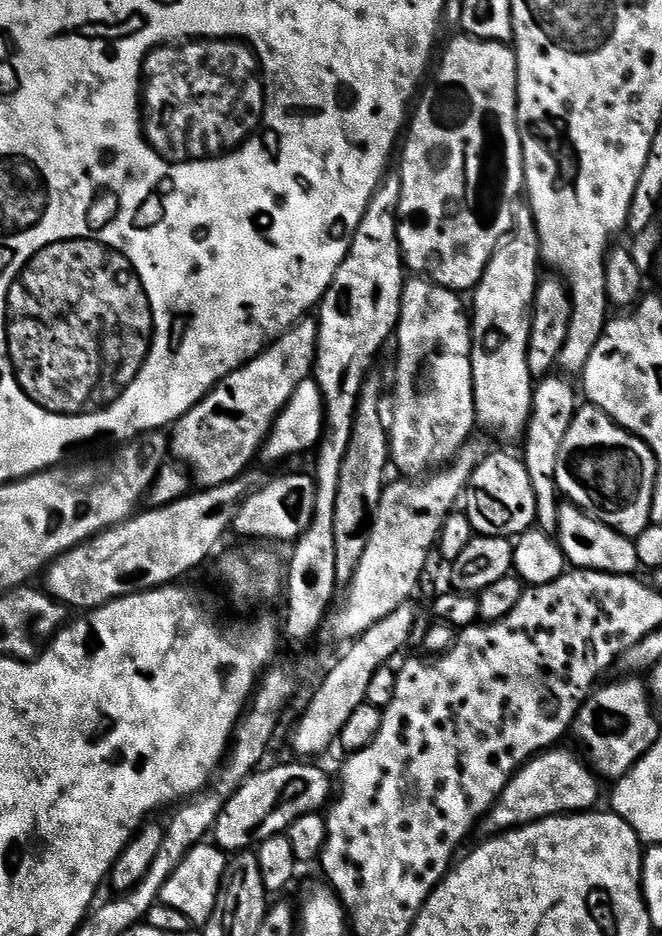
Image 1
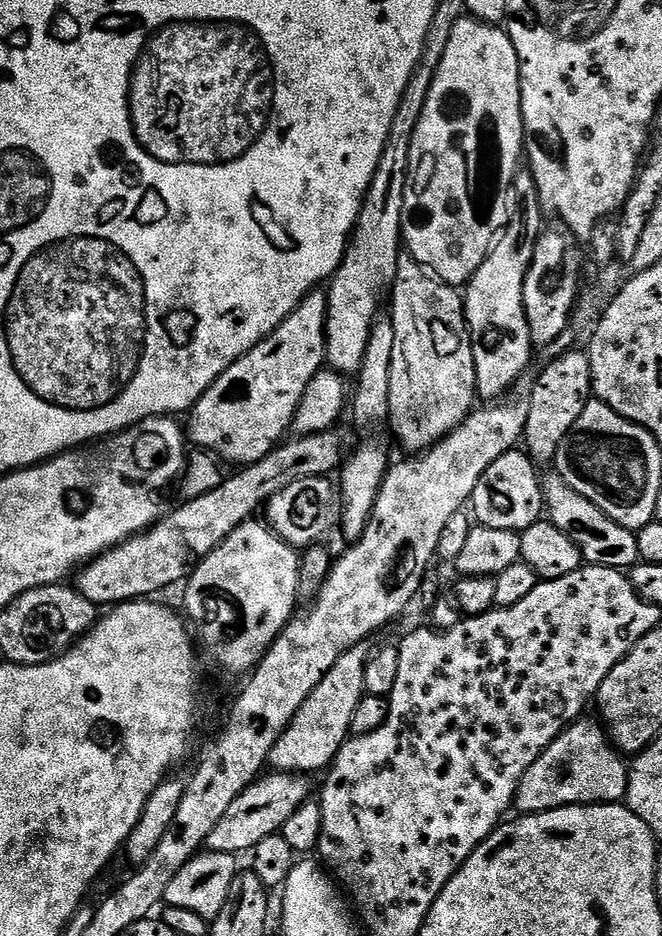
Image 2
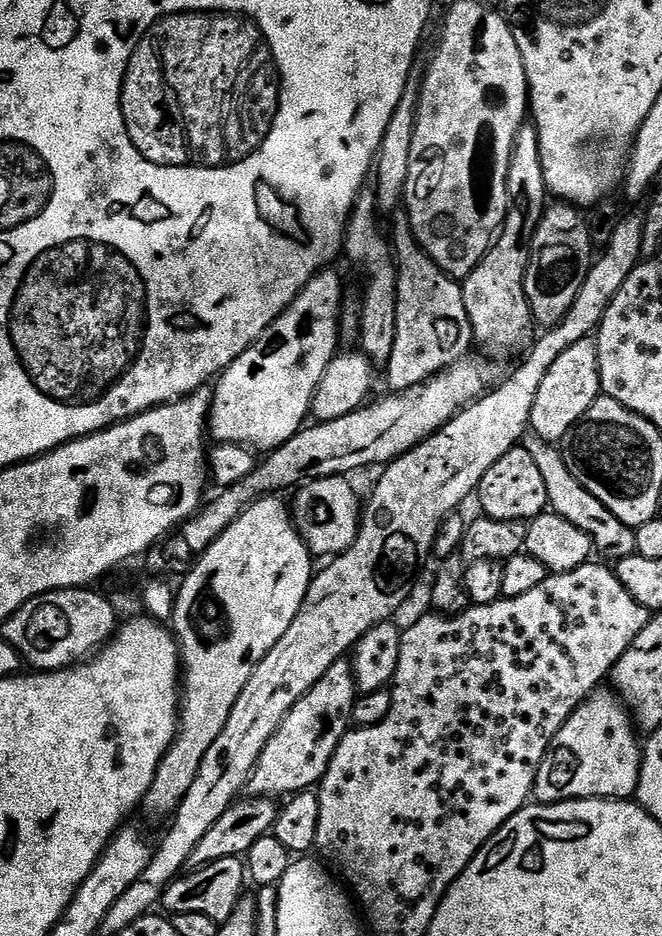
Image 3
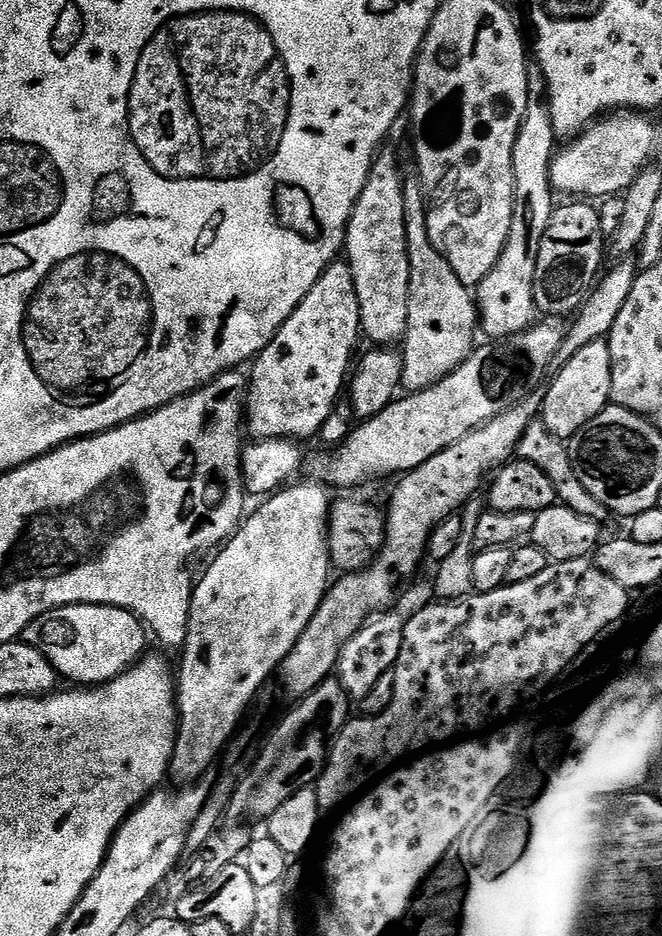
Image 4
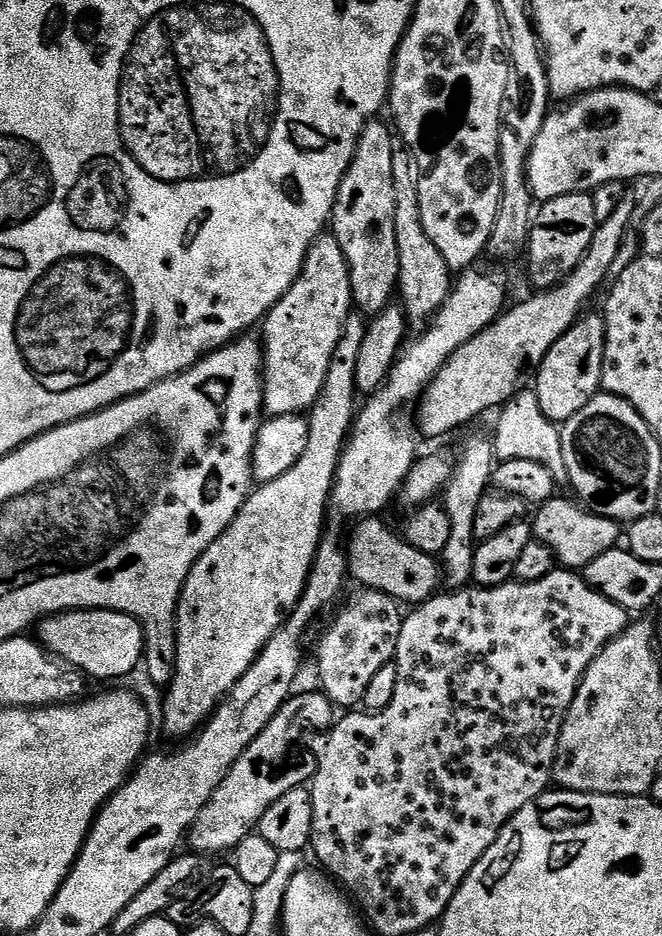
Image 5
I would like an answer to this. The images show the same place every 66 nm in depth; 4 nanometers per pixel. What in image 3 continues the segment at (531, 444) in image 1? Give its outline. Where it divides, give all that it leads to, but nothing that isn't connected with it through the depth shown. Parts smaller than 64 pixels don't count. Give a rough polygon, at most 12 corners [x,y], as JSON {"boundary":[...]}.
{"boundary":[[595,339],[546,370],[531,431],[563,441],[602,393]]}

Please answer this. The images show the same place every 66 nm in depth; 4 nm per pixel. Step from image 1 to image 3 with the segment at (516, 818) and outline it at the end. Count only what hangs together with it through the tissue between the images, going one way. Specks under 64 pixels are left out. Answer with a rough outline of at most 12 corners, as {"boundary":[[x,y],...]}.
{"boundary":[[615,691],[550,742],[535,803],[635,797],[642,740]]}

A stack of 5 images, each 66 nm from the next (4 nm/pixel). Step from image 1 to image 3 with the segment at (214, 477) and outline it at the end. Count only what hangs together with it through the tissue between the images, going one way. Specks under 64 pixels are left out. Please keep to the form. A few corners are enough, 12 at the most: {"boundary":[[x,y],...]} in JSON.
{"boundary":[[339,274],[312,276],[214,384],[213,441],[305,427],[337,355]]}

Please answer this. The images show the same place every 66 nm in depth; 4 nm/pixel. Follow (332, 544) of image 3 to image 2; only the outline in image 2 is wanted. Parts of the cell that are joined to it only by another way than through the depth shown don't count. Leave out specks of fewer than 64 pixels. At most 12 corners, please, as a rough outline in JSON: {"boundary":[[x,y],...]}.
{"boundary":[[328,476],[302,478],[267,502],[291,548],[319,545],[340,519]]}

